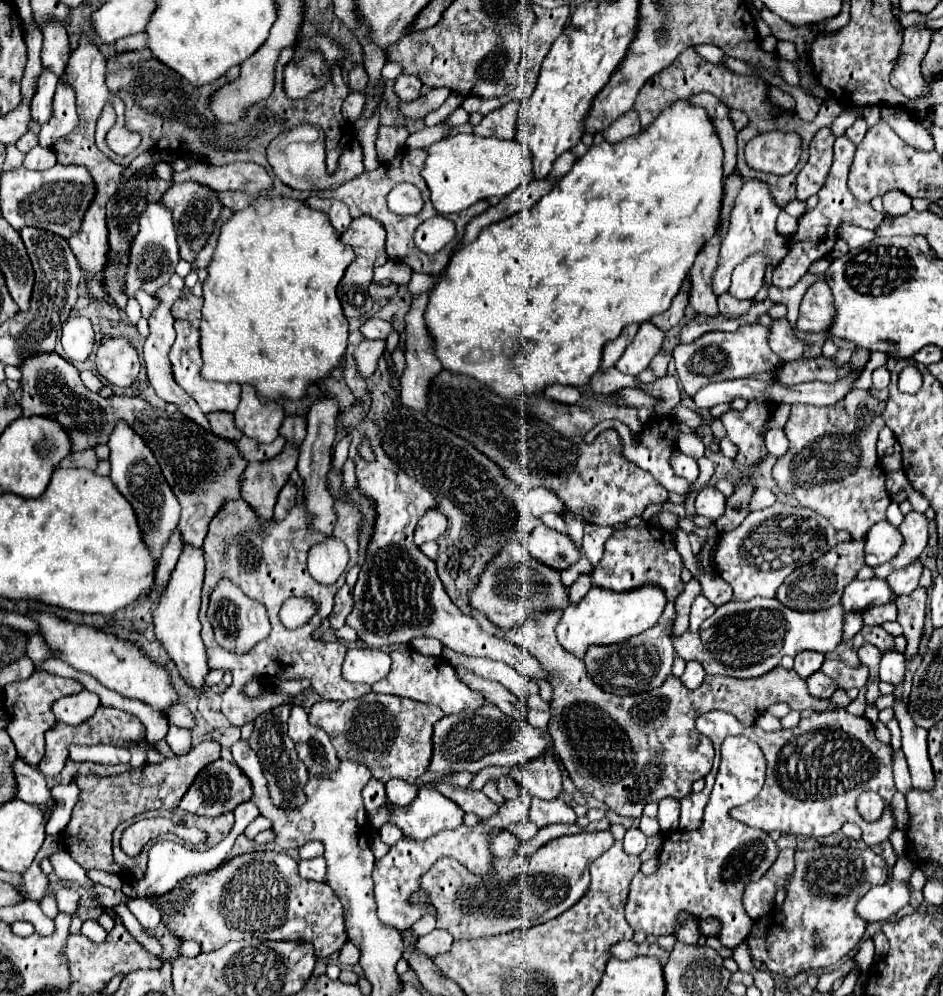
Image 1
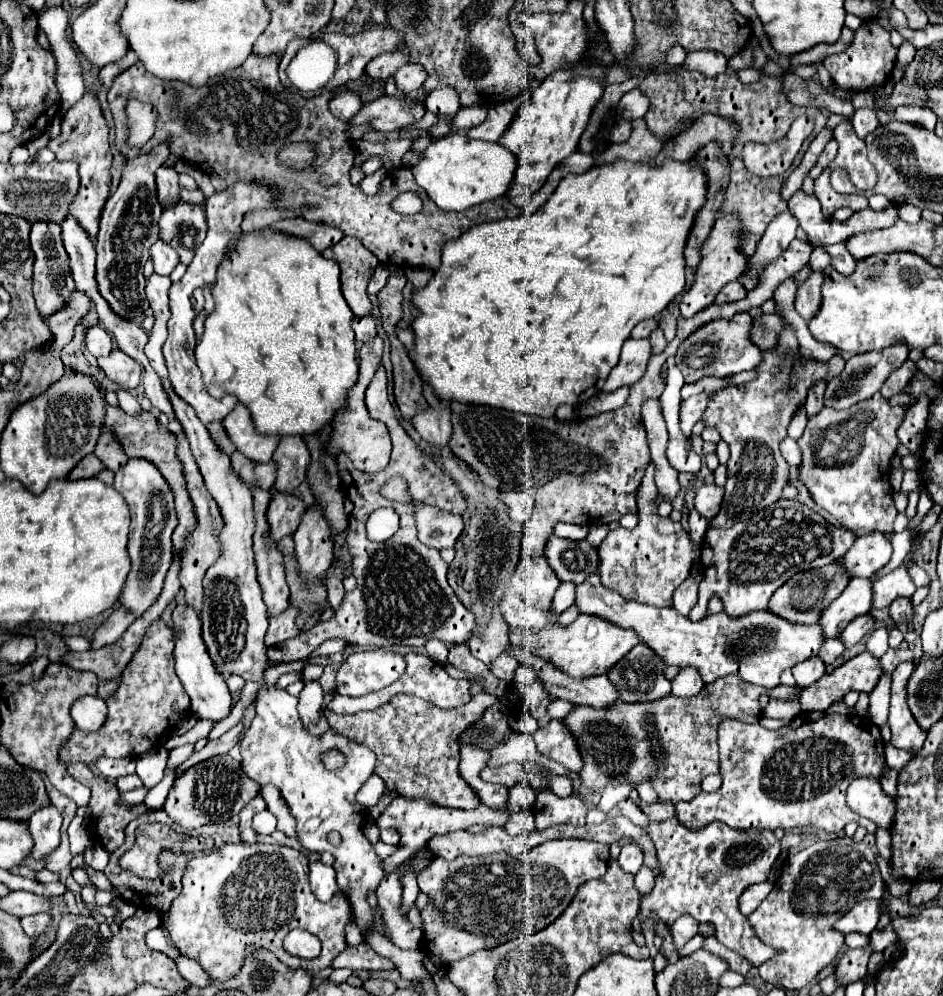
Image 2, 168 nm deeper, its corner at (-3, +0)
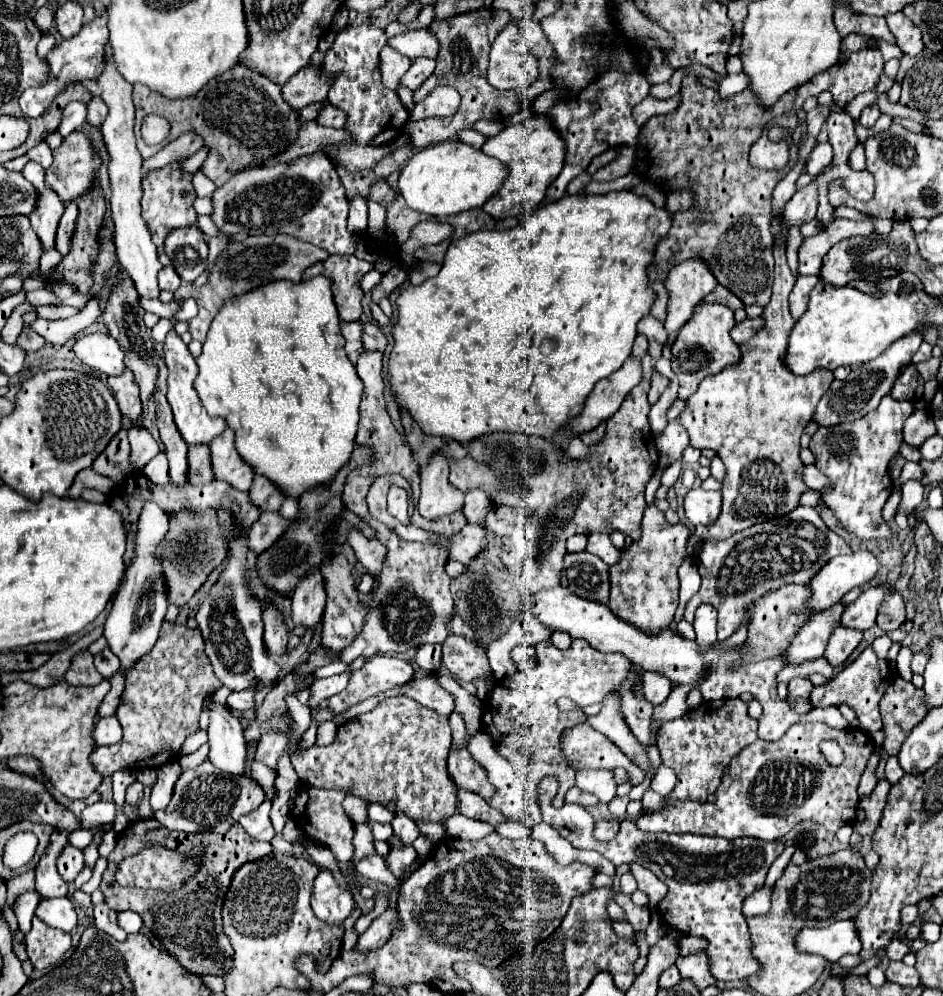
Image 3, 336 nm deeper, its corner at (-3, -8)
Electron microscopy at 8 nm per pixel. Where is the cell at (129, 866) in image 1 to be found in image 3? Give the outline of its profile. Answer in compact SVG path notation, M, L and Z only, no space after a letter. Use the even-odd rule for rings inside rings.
M154 818L136 820L132 822L124 832L120 832L114 852L108 856L108 866L102 874L100 890L104 892L104 902L116 910L132 910L138 912L144 920L144 926L160 940L160 944L188 970L196 970L202 974L222 976L232 966L232 954L234 948L230 944L230 938L224 934L222 926L222 906L224 896L230 888L234 872L252 860L260 860L268 854L272 854L270 842L258 842L252 836L244 832L244 828L236 822L226 834L204 834L200 838L200 846L190 846L190 850L200 858L200 868L196 870L196 876L192 876L188 882L184 882L184 888L178 888L176 892L160 892L160 890L142 890L142 888L124 888L114 880L114 872L118 864L126 858L136 854L136 850L144 848L148 844L160 844L164 848L174 848L174 832L168 832L164 826L160 826ZM176 908L176 916L166 916L164 910Z

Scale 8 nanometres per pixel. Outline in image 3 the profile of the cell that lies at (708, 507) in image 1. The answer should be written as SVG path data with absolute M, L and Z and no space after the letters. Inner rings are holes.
M692 488L688 490L684 498L684 510L686 518L698 526L698 524L712 524L722 506L722 494L720 492L706 492L702 488Z

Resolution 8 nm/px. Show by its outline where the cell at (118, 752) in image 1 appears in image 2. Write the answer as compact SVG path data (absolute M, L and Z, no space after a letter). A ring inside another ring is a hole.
M98 758L96 760L96 768L98 772L102 772L106 778L120 778L120 776L126 776L126 774L134 774L134 760L132 758L118 758L118 760L112 760L112 758Z

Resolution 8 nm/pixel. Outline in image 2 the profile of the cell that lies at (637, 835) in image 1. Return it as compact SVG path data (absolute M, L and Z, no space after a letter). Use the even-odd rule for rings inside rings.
M626 842L626 844L622 846L622 852L620 852L620 856L618 856L618 862L620 862L620 866L622 866L626 872L636 874L636 872L640 870L640 866L642 866L642 858L644 858L644 854L642 854L640 846L634 844L634 842Z

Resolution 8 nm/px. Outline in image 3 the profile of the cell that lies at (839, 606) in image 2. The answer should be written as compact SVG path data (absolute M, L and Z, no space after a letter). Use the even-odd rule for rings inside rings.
M836 604L832 612L824 612L820 616L812 616L796 634L792 644L784 650L786 664L802 664L824 654L828 636L834 628L840 626L840 612L844 612L842 604Z

